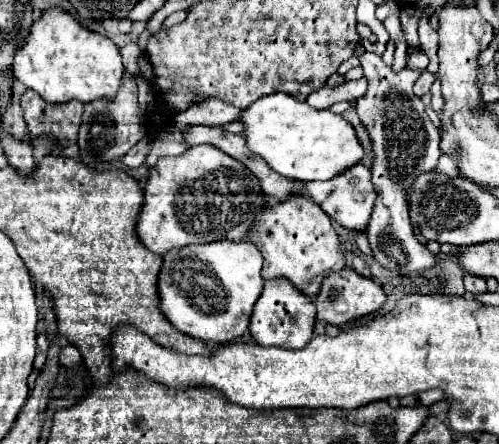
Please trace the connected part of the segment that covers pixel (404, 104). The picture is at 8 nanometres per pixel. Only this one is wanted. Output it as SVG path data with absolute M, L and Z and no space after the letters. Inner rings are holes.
M364 51L360 55L360 65L370 85L366 95L358 99L356 113L372 141L372 183L378 195L366 231L372 247L372 257L386 269L394 269L402 275L424 271L430 269L436 259L414 235L412 219L408 215L408 195L404 195L404 191L412 187L416 175L432 171L436 167L438 157L442 155L440 135L434 123L426 117L424 105L418 103L416 95L412 95L412 85L418 79L420 71L406 67L400 73L394 73L382 63L380 55L372 51Z

